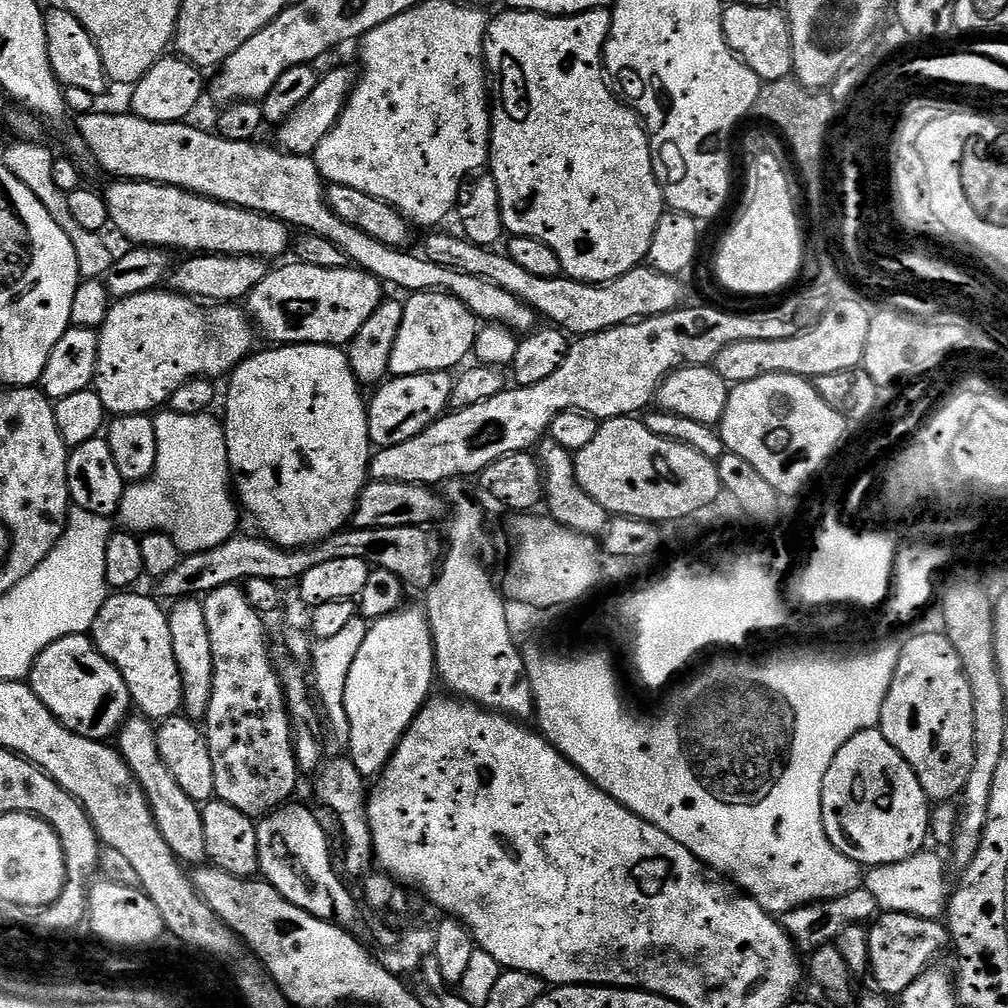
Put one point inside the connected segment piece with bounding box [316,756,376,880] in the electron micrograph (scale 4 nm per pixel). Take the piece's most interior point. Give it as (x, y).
(340, 787)

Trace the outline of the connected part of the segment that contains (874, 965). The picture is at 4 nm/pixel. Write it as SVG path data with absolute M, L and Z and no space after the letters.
M884 912L871 921L868 931L868 966L870 976L876 979L881 993L889 998L903 996L906 989L924 971L933 967L936 955L949 947L950 937L947 927L940 920L927 920L911 916L905 912Z

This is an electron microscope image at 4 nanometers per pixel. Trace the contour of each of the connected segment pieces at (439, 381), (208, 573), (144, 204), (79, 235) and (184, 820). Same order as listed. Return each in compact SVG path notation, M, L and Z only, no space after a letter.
M427 372L426 374L406 374L405 376L389 375L375 389L376 392L367 401L368 410L368 438L372 442L373 449L389 448L390 446L399 446L402 442L410 442L410 438L418 438L418 434L430 427L438 419L436 404L449 403L454 387L454 376L452 372Z
M424 526L410 528L357 528L336 532L319 540L317 544L307 544L305 548L280 548L267 538L256 536L232 536L222 546L214 546L214 550L189 552L170 570L170 574L159 577L160 592L175 602L185 598L200 598L205 594L218 590L218 586L240 584L250 578L266 578L277 582L284 580L299 581L314 566L323 566L325 562L335 562L341 558L362 558L372 568L390 570L390 574L398 574L409 589L427 590L436 580L438 569L442 563L442 544L434 537L428 536L429 529Z
M120 180L112 182L106 191L108 218L111 227L117 228L133 245L149 248L163 248L184 252L180 254L211 254L214 256L262 256L273 258L289 251L289 225L273 216L263 216L261 212L251 212L245 208L236 208L233 204L223 204L217 200L207 200L205 196L195 196L181 188L172 188L169 184L150 184L146 180Z
M16 142L16 145L10 147L2 156L3 161L14 176L19 178L31 193L46 206L50 218L65 231L71 246L74 247L74 254L77 255L81 279L101 279L108 274L109 268L115 260L114 252L111 252L99 233L83 229L76 221L74 214L70 211L67 193L58 190L54 183L56 154L42 145L38 142Z
M139 714L129 715L118 733L118 741L120 740L118 751L130 766L134 778L138 778L152 807L154 822L158 826L162 838L166 838L166 846L170 846L170 850L177 860L185 865L200 866L208 860L206 833L202 826L202 814L200 813L201 805L194 803L182 791L182 786L178 786L178 782L174 782L170 770L166 770L166 762L162 760L162 754L159 753L156 729L157 725L148 717Z

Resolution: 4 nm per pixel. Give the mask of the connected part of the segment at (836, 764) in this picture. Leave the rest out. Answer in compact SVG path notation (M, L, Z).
M879 727L867 728L850 738L838 750L826 778L822 782L822 822L830 842L854 863L877 868L883 864L902 862L925 847L930 840L930 801L922 790L914 770L890 742Z

